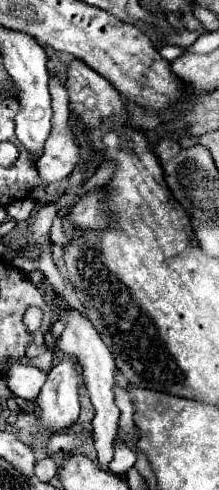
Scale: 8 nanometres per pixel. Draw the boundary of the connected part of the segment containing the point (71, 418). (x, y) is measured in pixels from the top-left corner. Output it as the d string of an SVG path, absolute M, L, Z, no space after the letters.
M65 357L47 373L47 385L43 385L37 403L45 431L61 431L77 421L81 379L81 365L73 357Z

